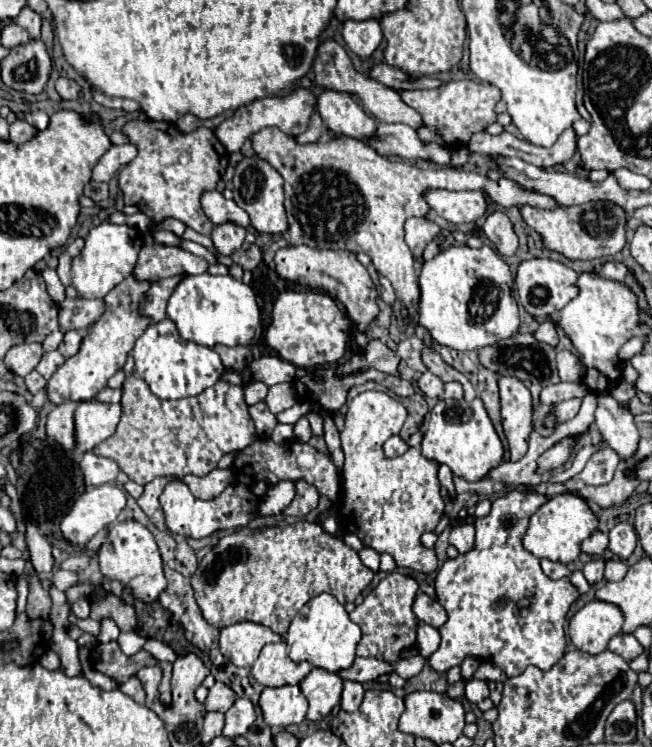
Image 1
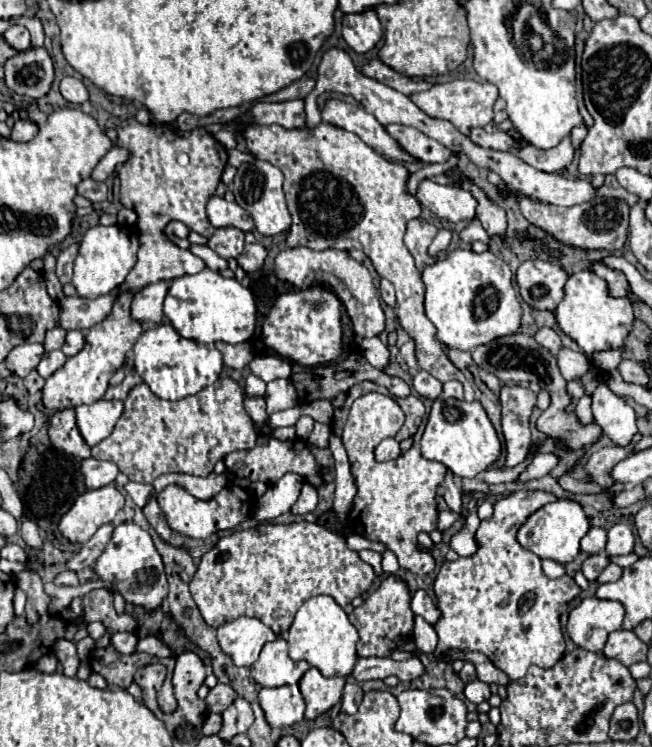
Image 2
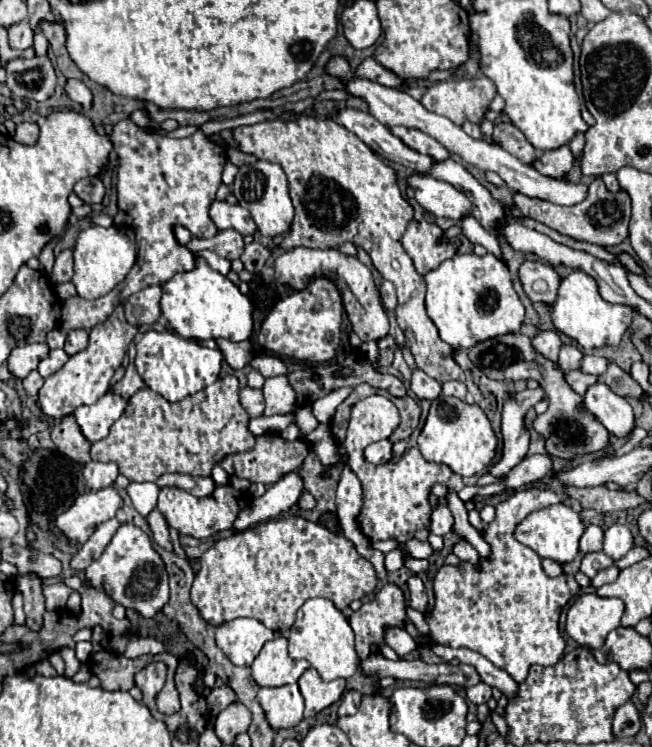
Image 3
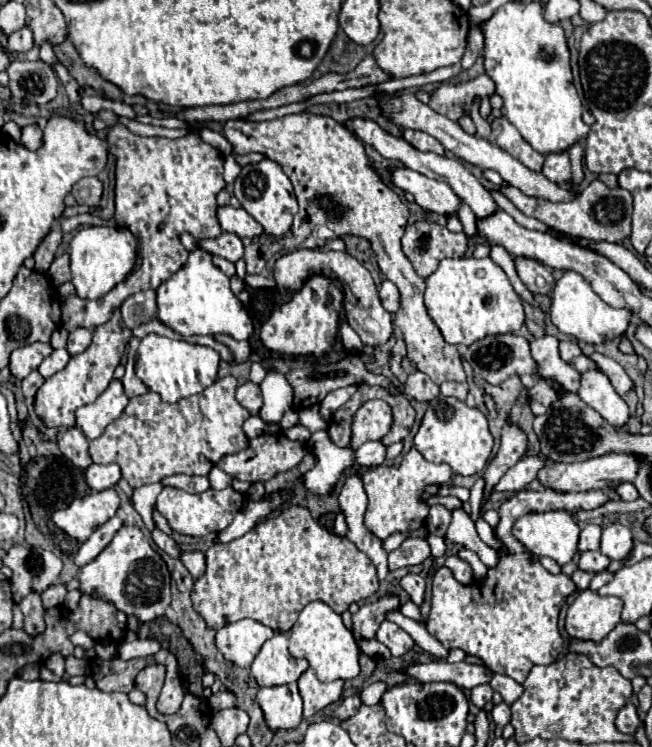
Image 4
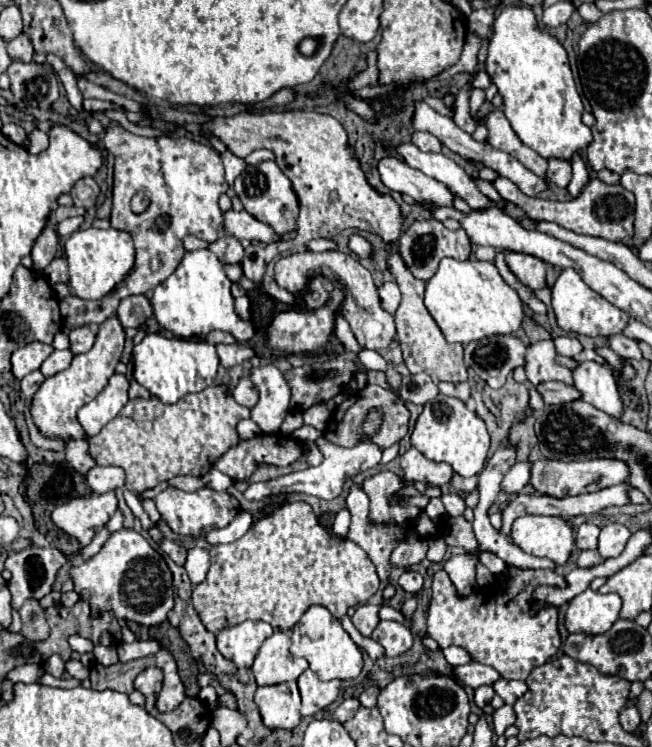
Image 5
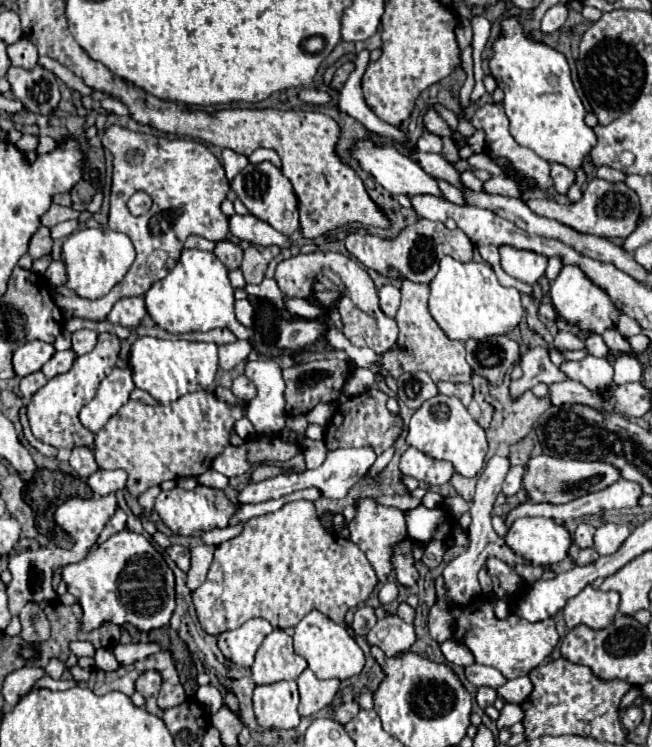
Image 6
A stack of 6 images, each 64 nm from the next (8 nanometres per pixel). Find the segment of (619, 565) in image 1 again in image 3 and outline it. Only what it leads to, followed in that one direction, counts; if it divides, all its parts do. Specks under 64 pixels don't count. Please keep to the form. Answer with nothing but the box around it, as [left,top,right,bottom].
[590,566,618,588]

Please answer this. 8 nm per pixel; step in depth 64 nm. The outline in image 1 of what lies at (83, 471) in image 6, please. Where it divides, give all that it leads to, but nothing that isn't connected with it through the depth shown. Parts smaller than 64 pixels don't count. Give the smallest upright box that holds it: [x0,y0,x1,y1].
[46,402,76,450]

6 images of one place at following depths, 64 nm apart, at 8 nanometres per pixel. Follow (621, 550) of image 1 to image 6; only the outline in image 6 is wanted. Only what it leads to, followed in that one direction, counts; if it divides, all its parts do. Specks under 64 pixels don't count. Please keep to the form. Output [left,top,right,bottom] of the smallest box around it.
[594,524,630,556]

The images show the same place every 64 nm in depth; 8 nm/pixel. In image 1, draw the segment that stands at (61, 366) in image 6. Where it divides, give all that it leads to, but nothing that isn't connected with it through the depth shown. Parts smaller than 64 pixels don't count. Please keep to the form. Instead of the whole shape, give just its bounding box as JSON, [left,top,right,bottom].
[36,350,66,380]

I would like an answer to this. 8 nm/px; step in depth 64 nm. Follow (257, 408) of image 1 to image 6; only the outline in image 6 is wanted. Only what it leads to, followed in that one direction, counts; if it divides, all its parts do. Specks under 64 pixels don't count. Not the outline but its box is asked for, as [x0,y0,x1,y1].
[230,376,256,404]

